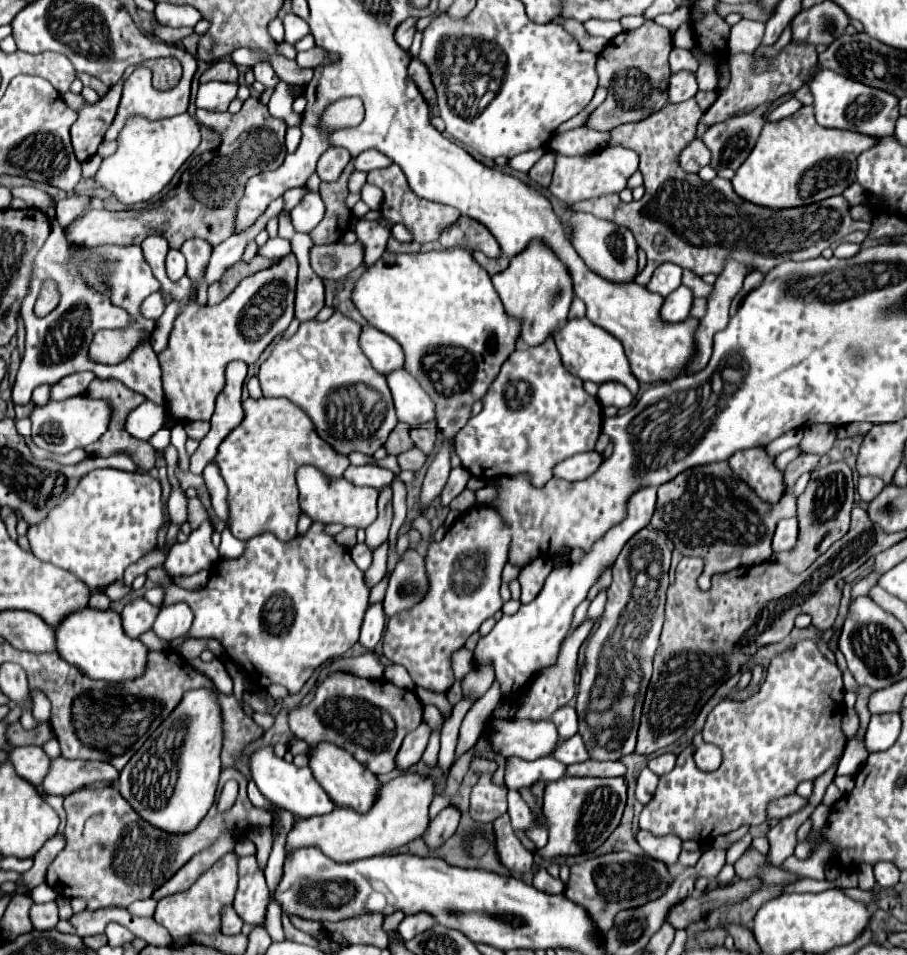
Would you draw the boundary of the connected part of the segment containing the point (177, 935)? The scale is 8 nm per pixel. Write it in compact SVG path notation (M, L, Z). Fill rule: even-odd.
M228 853L222 859L218 859L206 873L202 873L190 889L160 899L154 919L168 929L172 939L182 939L196 931L218 933L220 931L220 911L224 905L230 905L234 901L236 887L238 887L238 855Z

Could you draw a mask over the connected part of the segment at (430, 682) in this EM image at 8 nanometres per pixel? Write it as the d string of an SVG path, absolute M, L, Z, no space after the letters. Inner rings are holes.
M474 505L470 511L460 513L454 525L448 529L440 543L432 541L424 555L426 577L428 577L428 591L426 595L410 609L390 617L384 637L382 637L382 651L388 659L398 665L404 665L410 673L412 681L418 687L424 687L434 693L448 693L454 685L454 671L452 671L452 653L462 649L466 639L478 631L478 627L490 619L502 607L500 599L500 575L502 567L508 563L508 551L512 541L512 529L502 521L498 511L490 505Z

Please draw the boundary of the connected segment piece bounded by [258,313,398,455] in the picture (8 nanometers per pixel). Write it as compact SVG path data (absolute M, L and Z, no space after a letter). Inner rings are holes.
M342 313L322 323L304 321L290 339L274 343L258 371L264 397L286 397L296 403L312 419L318 435L342 455L350 451L372 455L398 423L386 377L374 371L362 353L358 331L360 325Z

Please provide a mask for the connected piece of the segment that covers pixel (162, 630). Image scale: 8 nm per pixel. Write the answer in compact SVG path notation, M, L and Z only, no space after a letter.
M172 603L172 605L160 607L160 613L158 613L152 629L160 639L172 641L172 639L186 635L192 619L194 619L192 609L186 603Z

